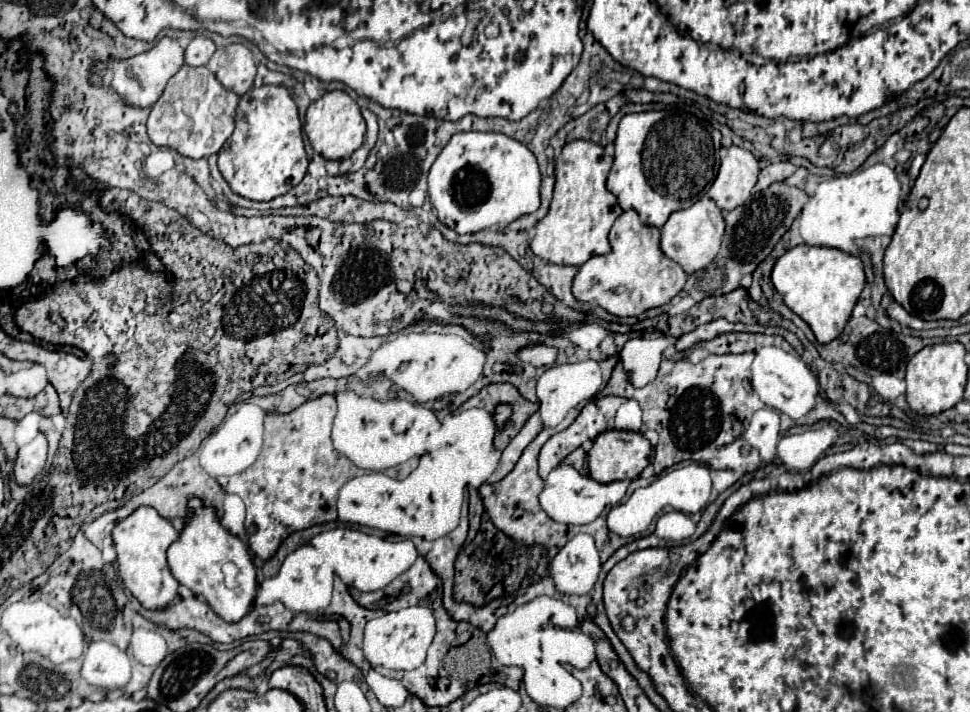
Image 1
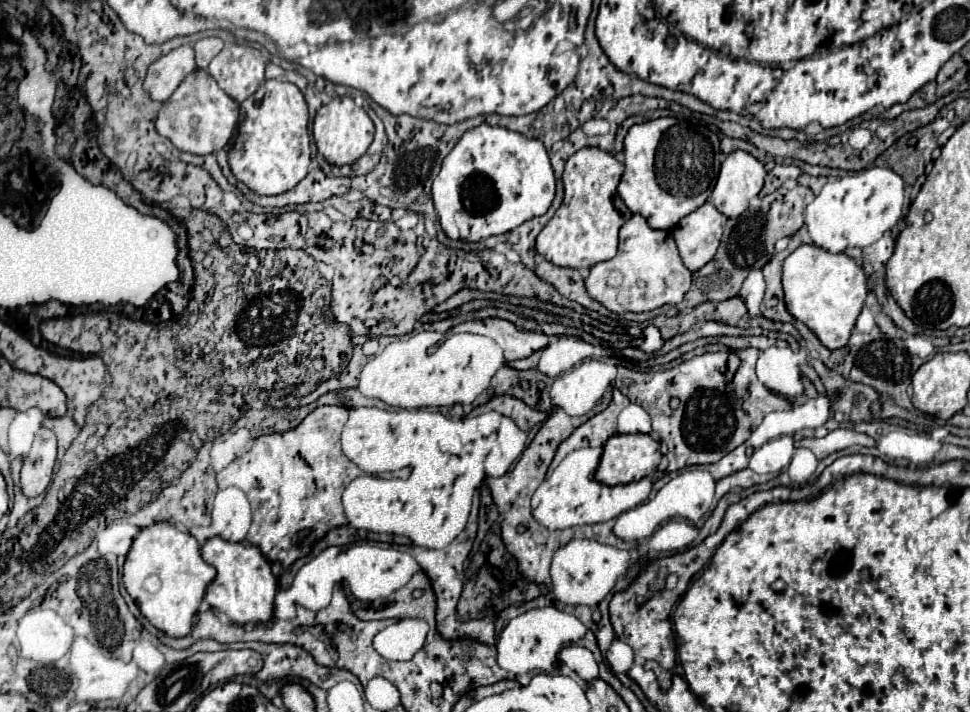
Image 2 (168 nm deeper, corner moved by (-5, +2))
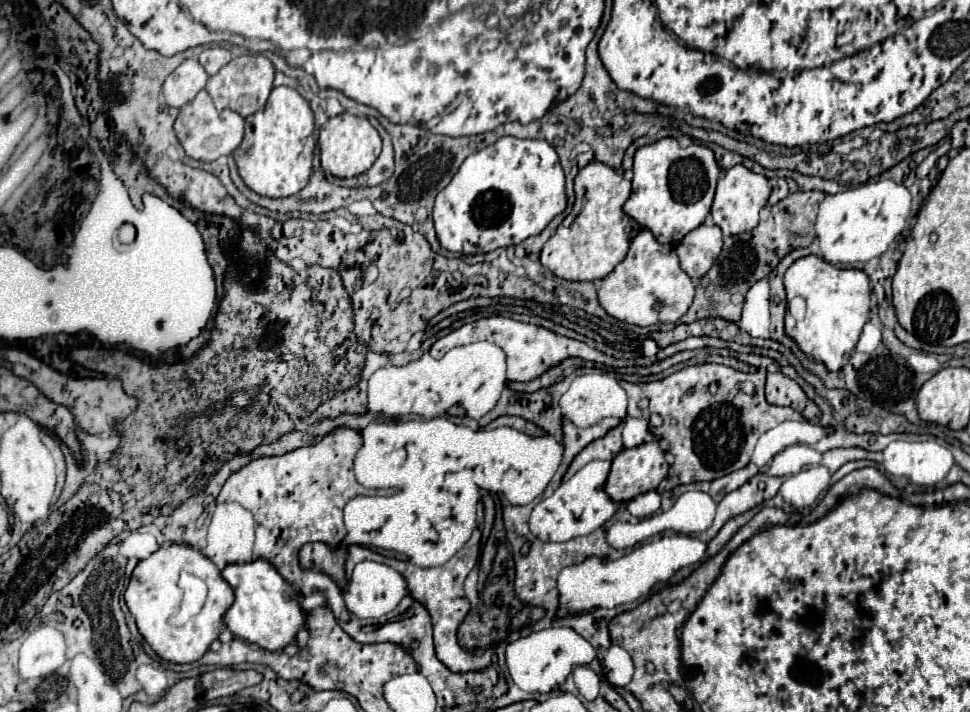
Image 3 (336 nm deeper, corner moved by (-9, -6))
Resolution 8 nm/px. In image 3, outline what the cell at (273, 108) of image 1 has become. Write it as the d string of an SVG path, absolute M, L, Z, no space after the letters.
M274 87L266 107L246 119L246 133L234 159L242 181L264 197L290 197L306 187L312 175L314 115L304 97L290 87Z

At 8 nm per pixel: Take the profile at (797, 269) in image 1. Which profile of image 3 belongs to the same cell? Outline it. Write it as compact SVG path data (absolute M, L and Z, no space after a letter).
M808 255L790 265L790 269L784 275L784 287L786 287L788 297L800 295L806 299L806 317L802 321L796 321L790 313L786 313L786 319L784 319L786 335L796 341L796 345L806 353L806 357L810 357L812 361L824 363L828 371L840 371L848 363L848 359L858 343L864 323L870 319L870 279L868 279L868 275L860 269L838 269L816 255Z

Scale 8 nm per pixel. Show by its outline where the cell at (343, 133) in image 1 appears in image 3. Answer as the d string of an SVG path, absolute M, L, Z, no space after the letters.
M342 113L330 117L319 130L318 147L322 157L322 169L334 177L356 177L372 167L382 151L382 139L366 117Z

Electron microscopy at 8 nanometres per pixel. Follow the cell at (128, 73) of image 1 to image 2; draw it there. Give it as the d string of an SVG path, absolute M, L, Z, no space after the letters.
M182 45L156 59L146 73L144 87L154 101L166 101L182 79L196 69L192 45Z

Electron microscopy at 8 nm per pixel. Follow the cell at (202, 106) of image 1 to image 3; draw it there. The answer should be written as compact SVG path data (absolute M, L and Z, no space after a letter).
M200 91L188 105L180 109L174 129L186 155L190 155L192 159L200 159L200 161L216 161L222 155L230 155L242 143L244 119L230 109L218 111L210 95L206 91Z

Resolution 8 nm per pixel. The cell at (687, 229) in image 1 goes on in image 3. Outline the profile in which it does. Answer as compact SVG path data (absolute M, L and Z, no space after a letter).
M702 223L678 243L682 271L690 279L700 279L714 265L722 251L722 231L714 223Z

